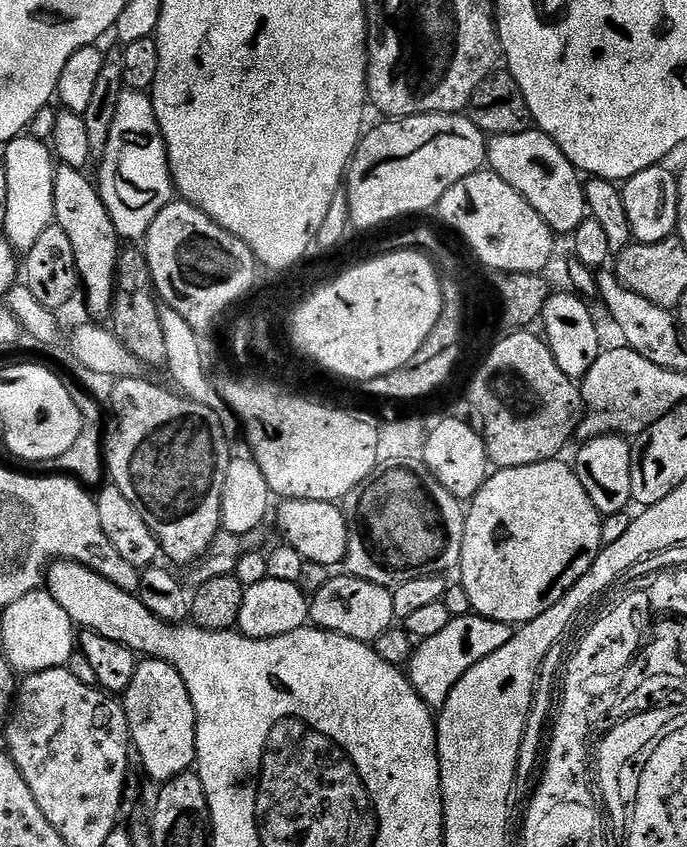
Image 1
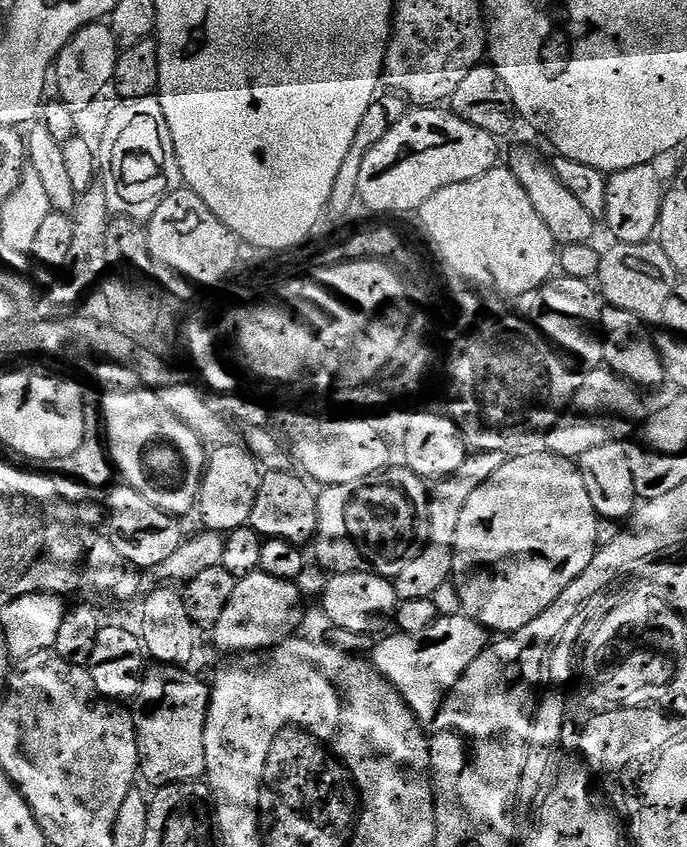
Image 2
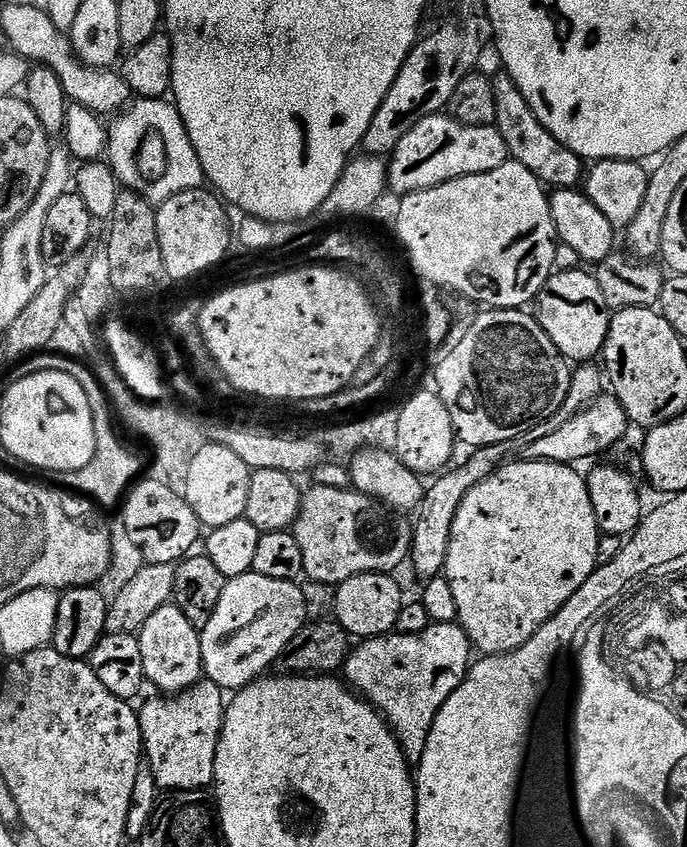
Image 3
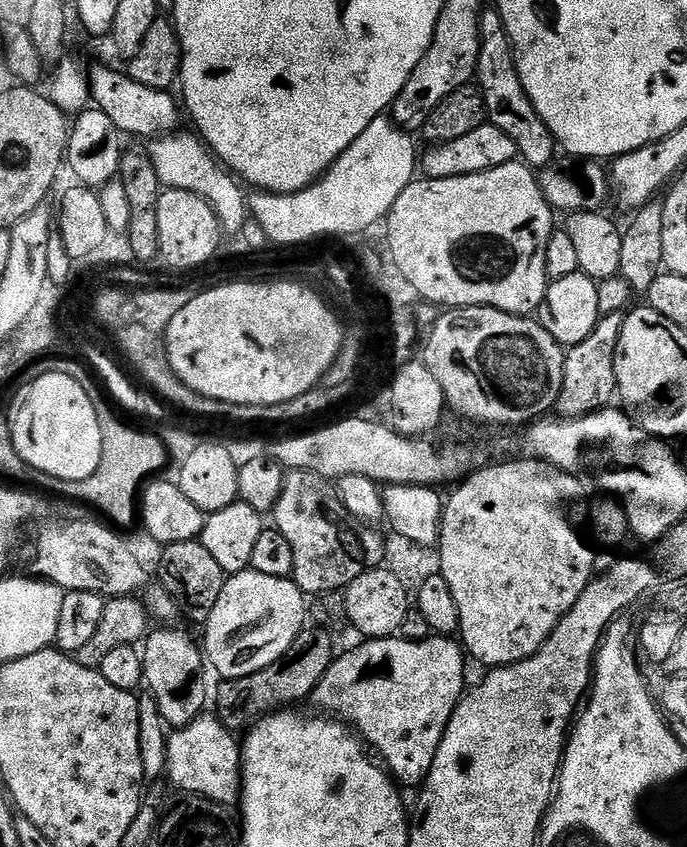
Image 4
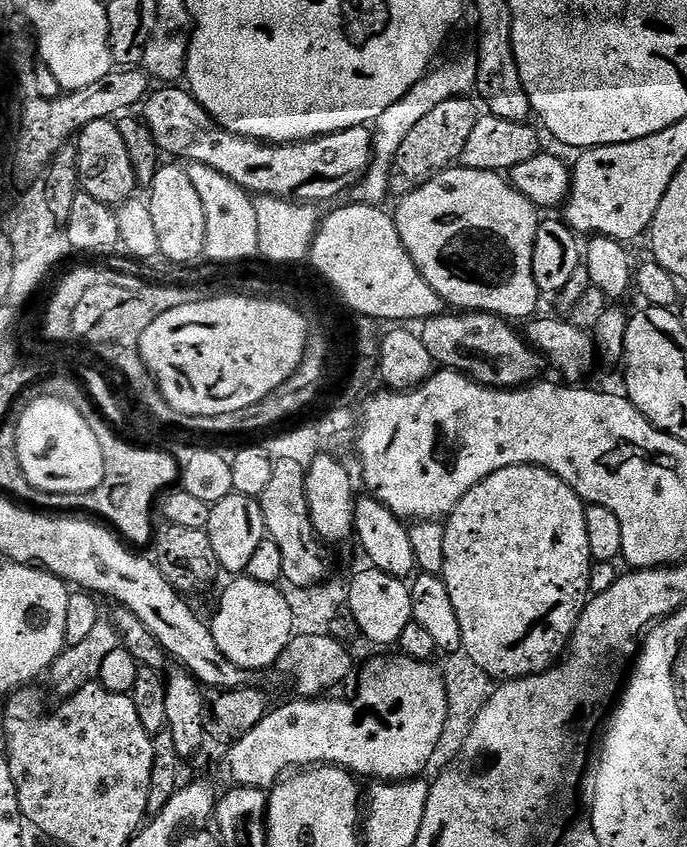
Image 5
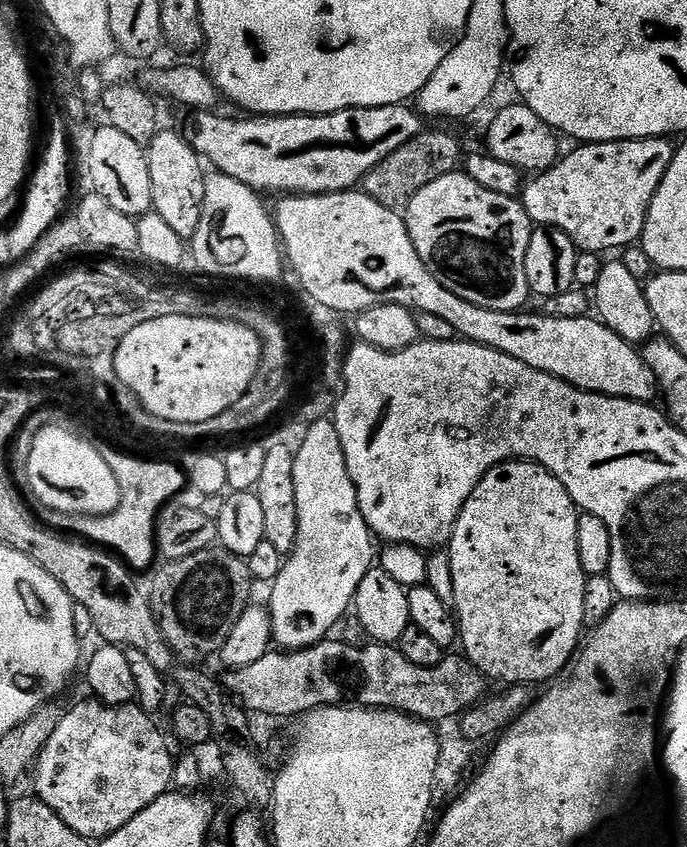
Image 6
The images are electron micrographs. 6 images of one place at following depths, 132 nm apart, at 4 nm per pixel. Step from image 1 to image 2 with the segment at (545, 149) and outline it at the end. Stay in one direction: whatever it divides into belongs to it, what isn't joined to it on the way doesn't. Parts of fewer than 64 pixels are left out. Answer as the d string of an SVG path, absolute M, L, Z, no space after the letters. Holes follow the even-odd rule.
M520 148L513 154L510 167L530 194L534 208L538 210L538 214L546 222L557 242L561 245L586 244L593 239L591 236L596 232L597 217L590 210L586 210L586 206L582 206L576 195L560 181L555 167L549 161L547 164L532 148Z

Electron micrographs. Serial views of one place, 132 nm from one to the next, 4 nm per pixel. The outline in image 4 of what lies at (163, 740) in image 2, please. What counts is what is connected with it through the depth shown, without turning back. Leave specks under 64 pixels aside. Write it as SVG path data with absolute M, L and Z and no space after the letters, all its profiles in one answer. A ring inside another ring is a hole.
M201 714L194 722L190 722L185 728L177 728L168 738L168 767L167 779L172 779L176 788L181 788L184 794L202 796L206 800L213 800L215 804L227 806L227 804L239 805L242 800L242 744L234 735L234 732L220 721L216 714Z

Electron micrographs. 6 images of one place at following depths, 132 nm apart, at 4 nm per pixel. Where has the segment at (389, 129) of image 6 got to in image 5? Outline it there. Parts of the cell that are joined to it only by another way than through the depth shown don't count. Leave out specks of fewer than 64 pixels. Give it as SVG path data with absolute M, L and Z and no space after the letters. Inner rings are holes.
M160 86L145 99L142 105L142 119L147 124L150 134L154 134L156 147L165 157L175 158L188 164L205 164L210 170L218 170L230 182L237 184L249 194L256 196L277 196L280 200L296 201L309 206L320 206L323 200L332 200L344 191L355 189L360 179L372 165L372 133L371 127L351 128L335 132L329 136L316 136L299 144L269 144L262 140L251 140L245 136L234 134L219 124L193 98L184 86Z

